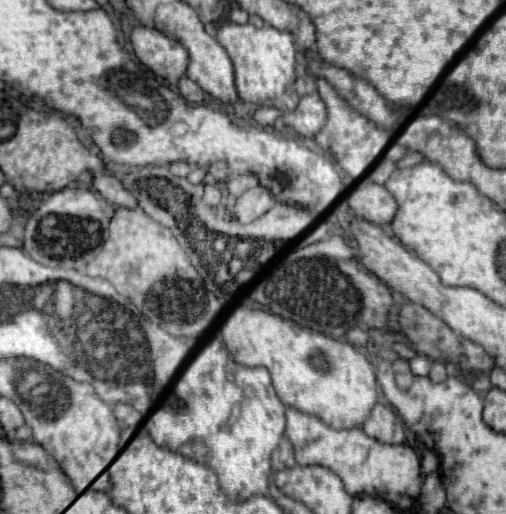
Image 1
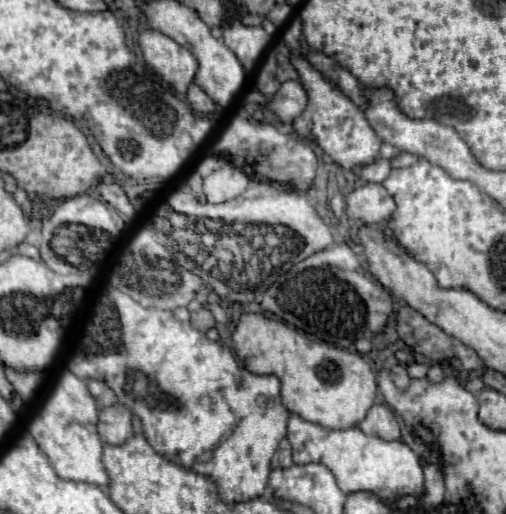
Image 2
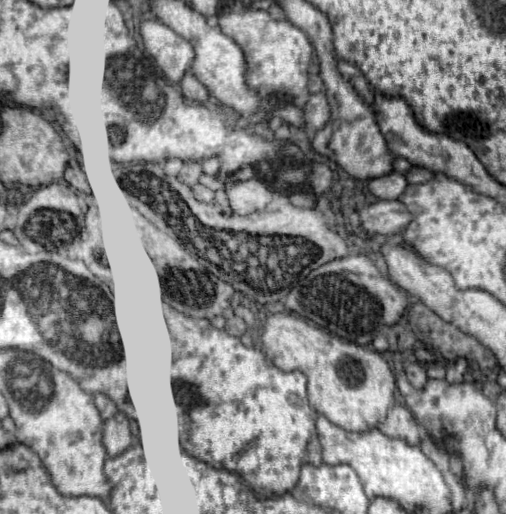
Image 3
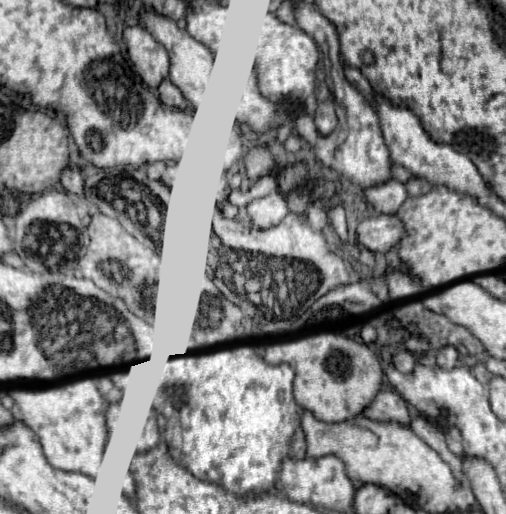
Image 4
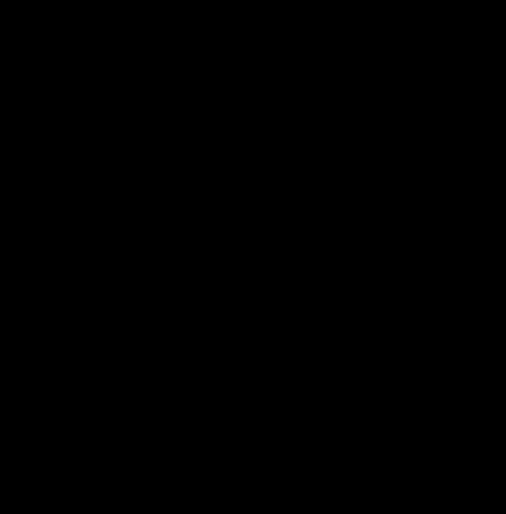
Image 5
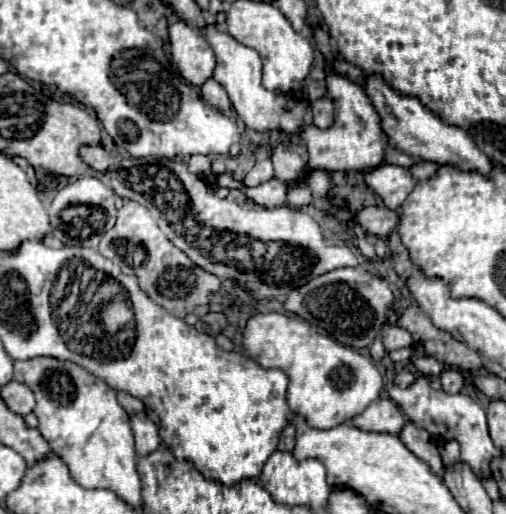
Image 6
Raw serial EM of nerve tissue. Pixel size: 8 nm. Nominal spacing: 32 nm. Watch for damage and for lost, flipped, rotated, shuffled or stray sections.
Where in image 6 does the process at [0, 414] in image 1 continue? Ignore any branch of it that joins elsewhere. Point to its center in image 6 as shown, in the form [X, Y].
[21, 399]

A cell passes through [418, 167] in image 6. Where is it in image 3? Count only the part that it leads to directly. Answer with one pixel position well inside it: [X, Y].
[416, 176]

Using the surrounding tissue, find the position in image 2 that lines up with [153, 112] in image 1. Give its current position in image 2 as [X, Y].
[159, 120]

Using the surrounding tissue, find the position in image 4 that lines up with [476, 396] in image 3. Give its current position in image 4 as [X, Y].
[467, 380]

